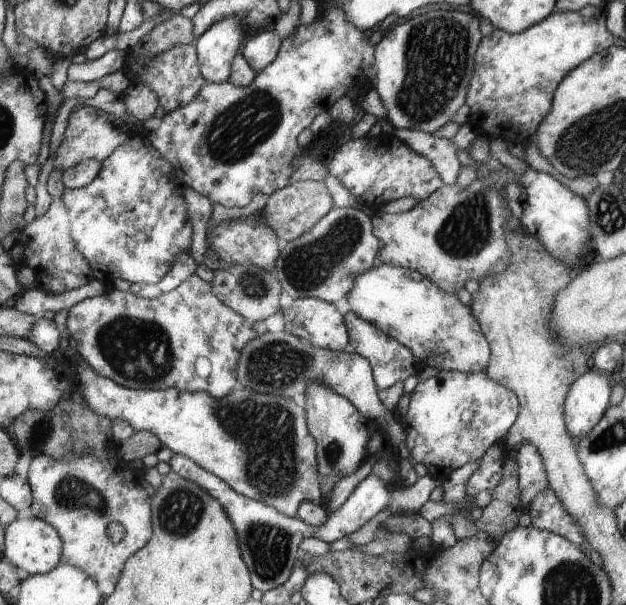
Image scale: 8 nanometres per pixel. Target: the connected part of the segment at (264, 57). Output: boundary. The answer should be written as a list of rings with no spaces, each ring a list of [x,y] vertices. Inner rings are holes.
[[[259,31],[250,34],[239,54],[243,55],[248,65],[258,73],[276,59],[282,42],[283,39],[273,31]]]

